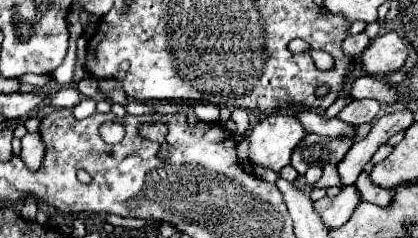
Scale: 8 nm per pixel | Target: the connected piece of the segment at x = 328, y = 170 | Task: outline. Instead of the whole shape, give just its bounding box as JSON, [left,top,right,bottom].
[308,166,344,190]

